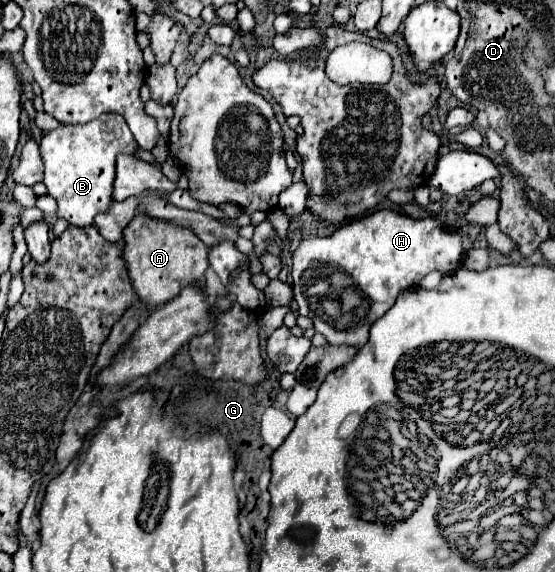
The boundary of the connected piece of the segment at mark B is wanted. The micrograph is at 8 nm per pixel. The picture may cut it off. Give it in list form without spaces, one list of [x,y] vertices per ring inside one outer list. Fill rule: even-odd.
[[[102,113],[90,123],[68,125],[48,131],[40,141],[40,153],[44,159],[44,185],[58,203],[58,217],[72,227],[88,227],[98,213],[106,211],[112,199],[112,187],[116,177],[116,155],[136,155],[138,145],[122,117],[118,113]]]

